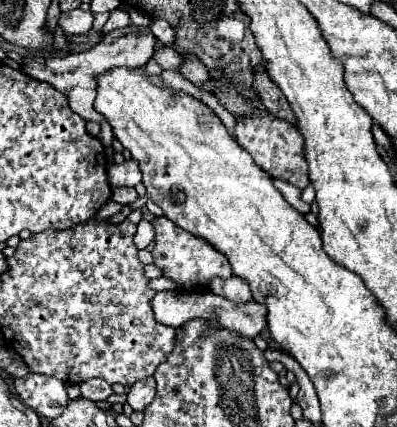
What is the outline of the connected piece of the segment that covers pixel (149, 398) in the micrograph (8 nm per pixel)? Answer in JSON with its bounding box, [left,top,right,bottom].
[127,378,155,410]

